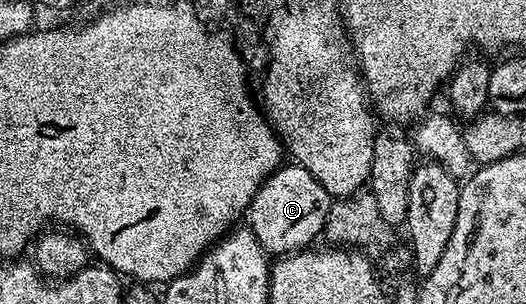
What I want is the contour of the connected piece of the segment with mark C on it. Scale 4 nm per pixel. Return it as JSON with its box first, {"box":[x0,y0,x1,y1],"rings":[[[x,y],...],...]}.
{"box":[246,165,334,257],"rings":[[[281,165],[272,175],[267,175],[254,197],[250,201],[246,212],[246,226],[252,230],[254,237],[258,237],[258,245],[262,245],[265,255],[269,257],[283,257],[297,251],[311,248],[317,238],[323,236],[326,217],[330,213],[334,200],[317,179],[305,169],[295,165]]]}

